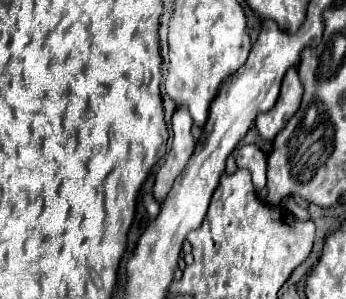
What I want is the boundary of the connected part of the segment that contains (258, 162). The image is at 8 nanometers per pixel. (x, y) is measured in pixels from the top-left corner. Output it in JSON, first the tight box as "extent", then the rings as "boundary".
{"extent":[234,146,266,190],"boundary":[[[242,146],[234,152],[238,168],[246,168],[252,174],[256,190],[262,190],[266,184],[266,154],[258,146]]]}

